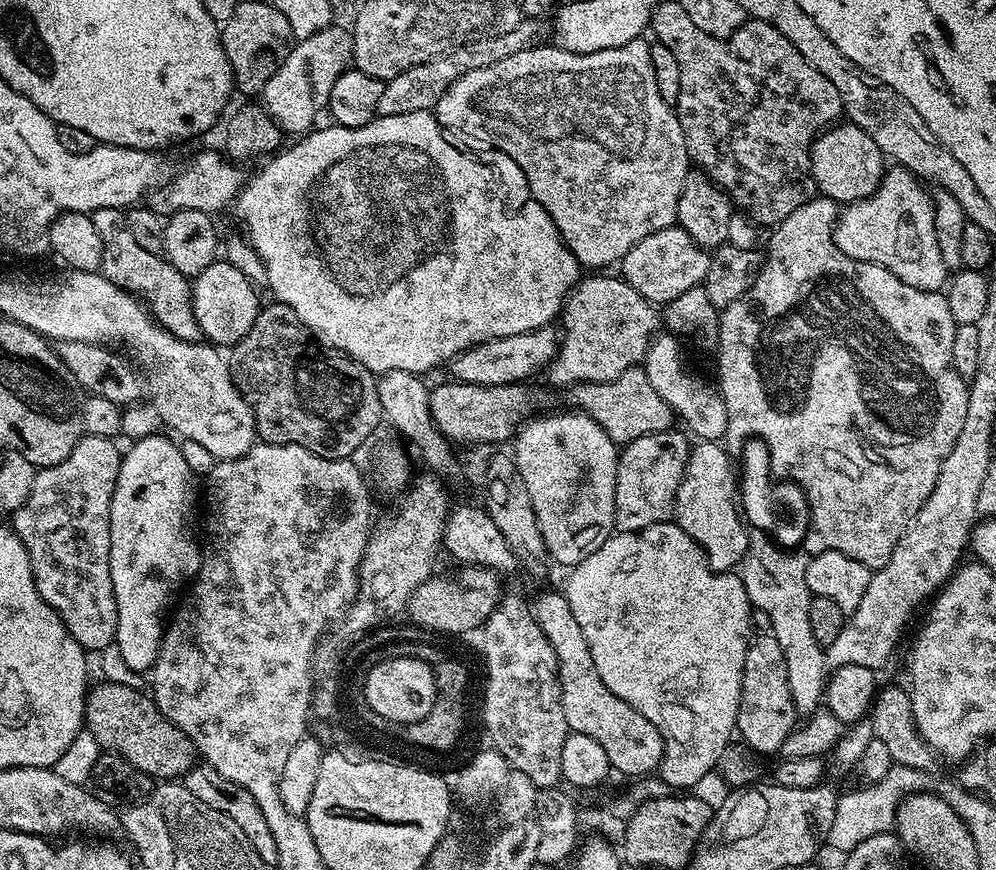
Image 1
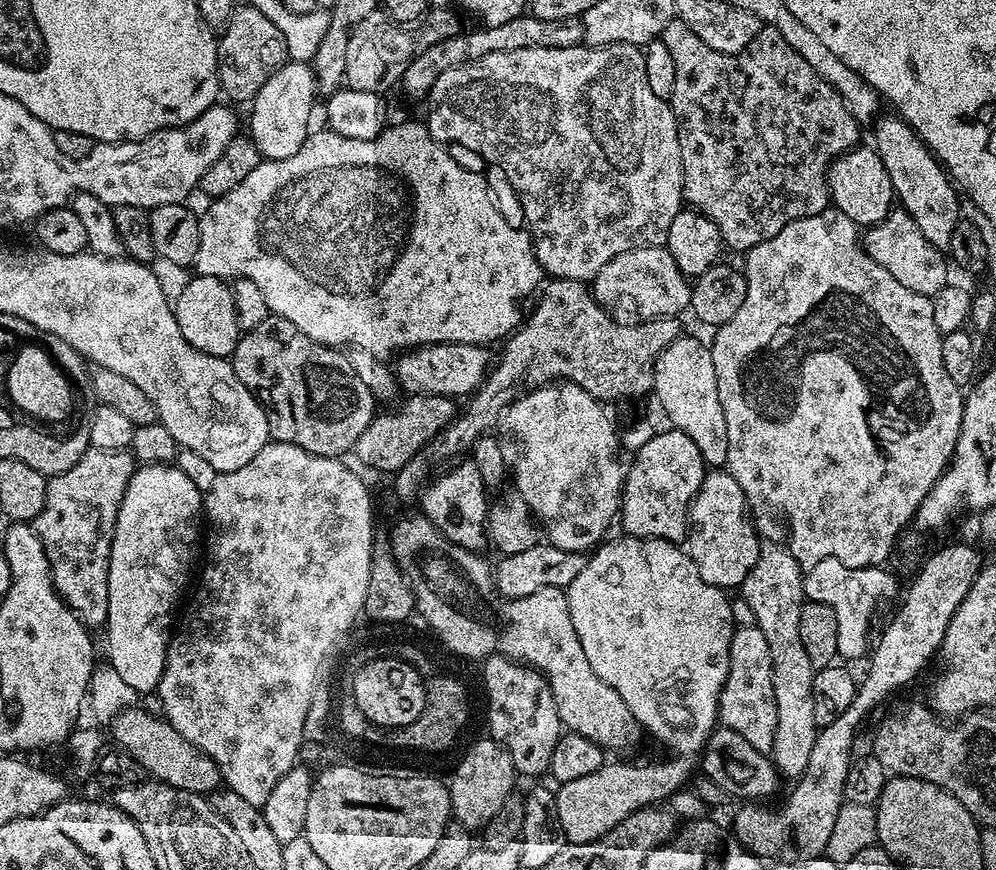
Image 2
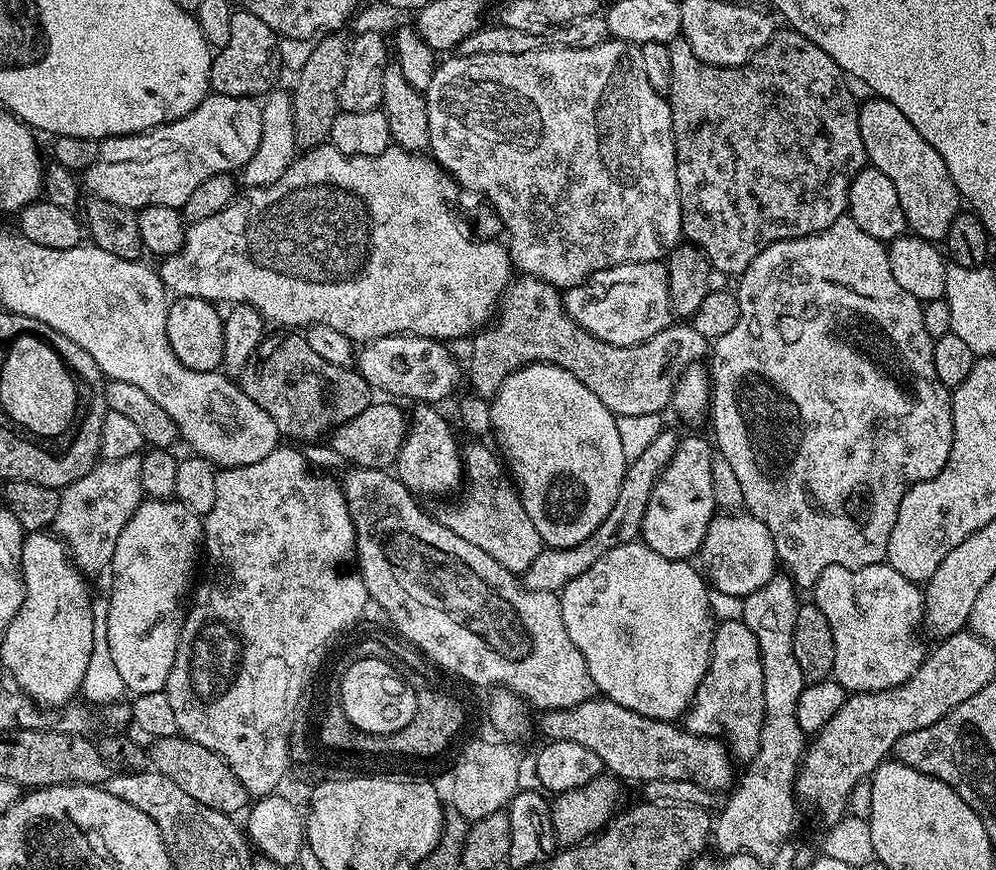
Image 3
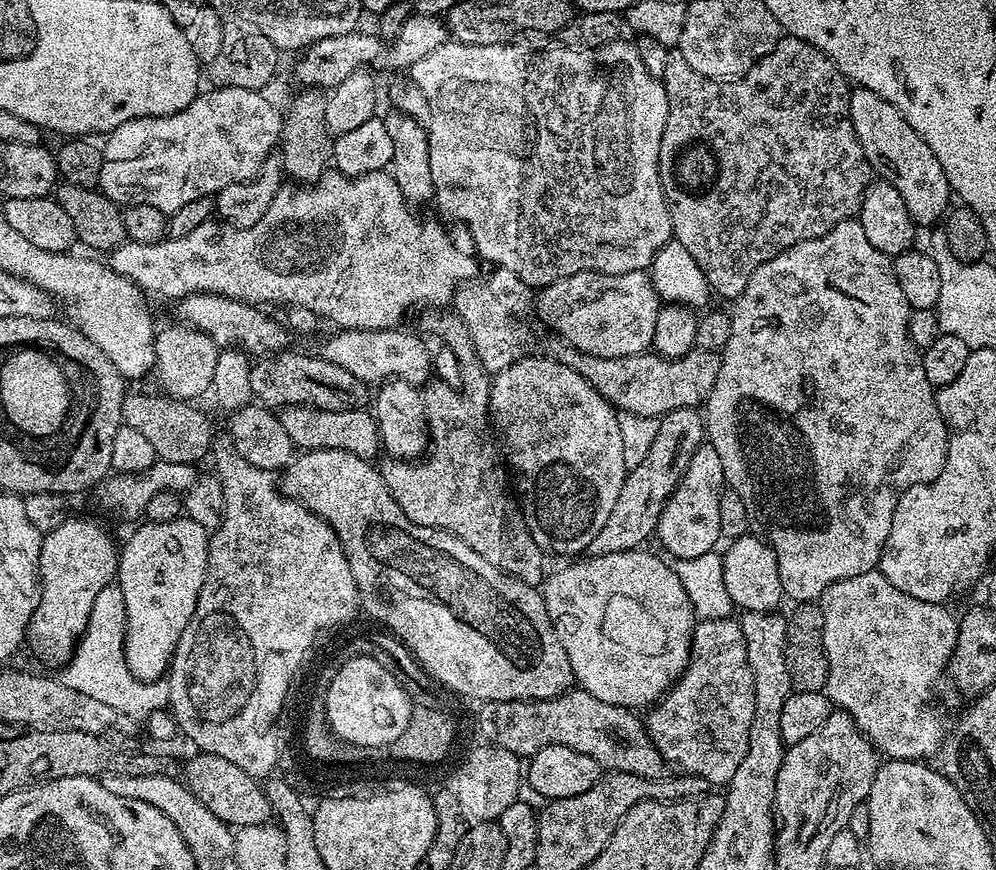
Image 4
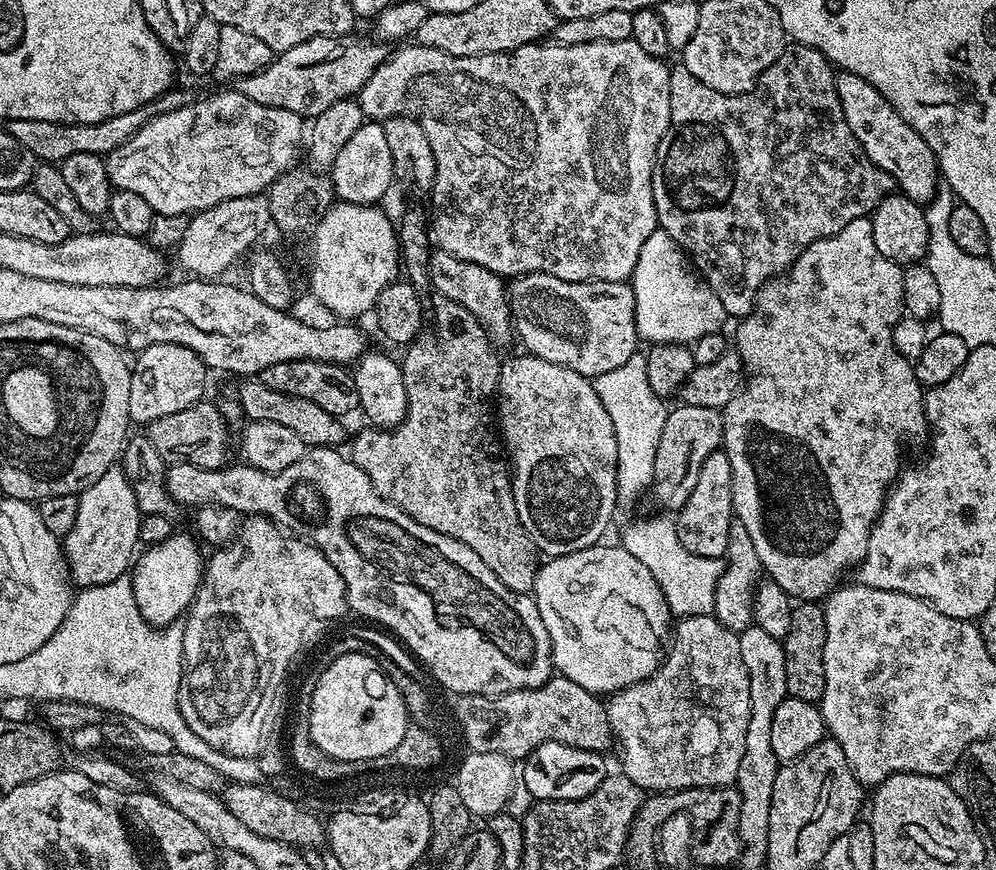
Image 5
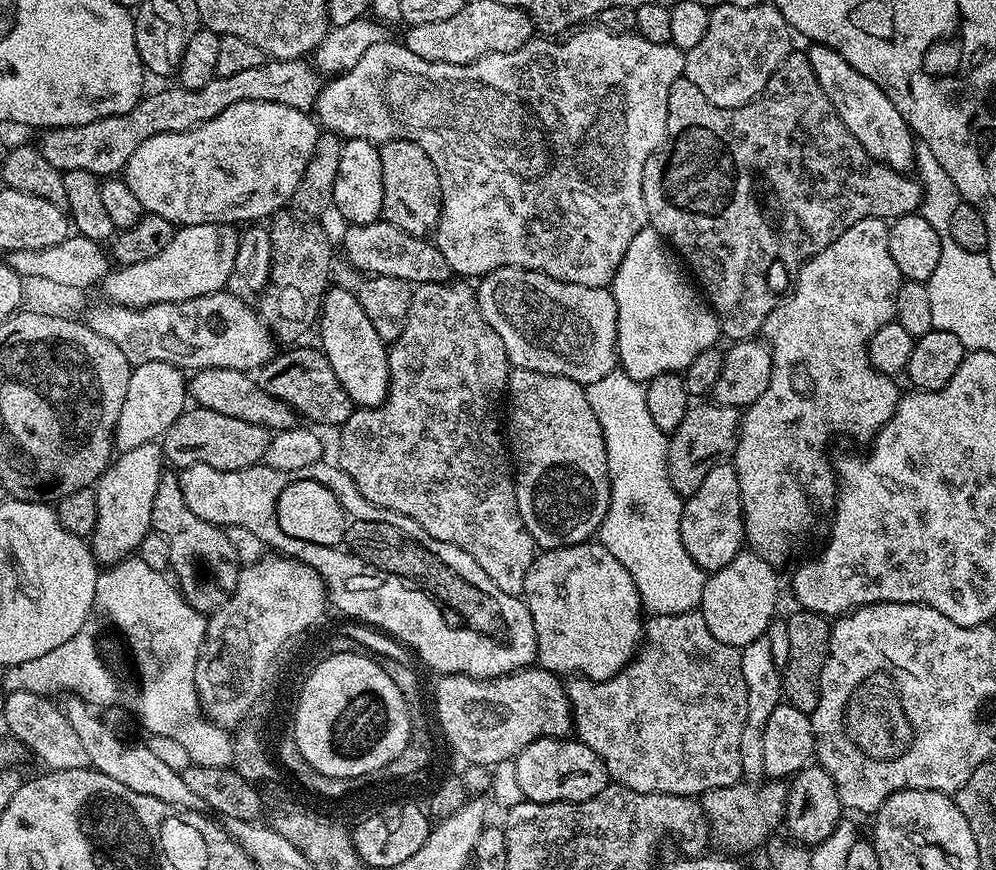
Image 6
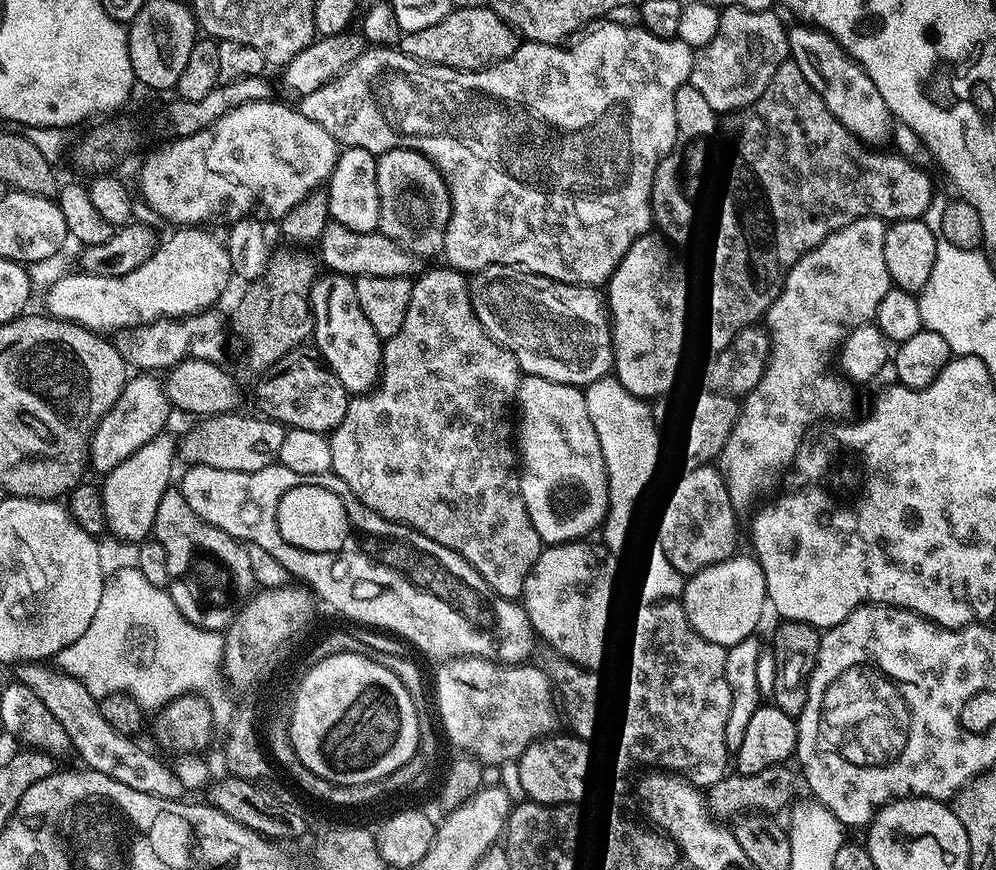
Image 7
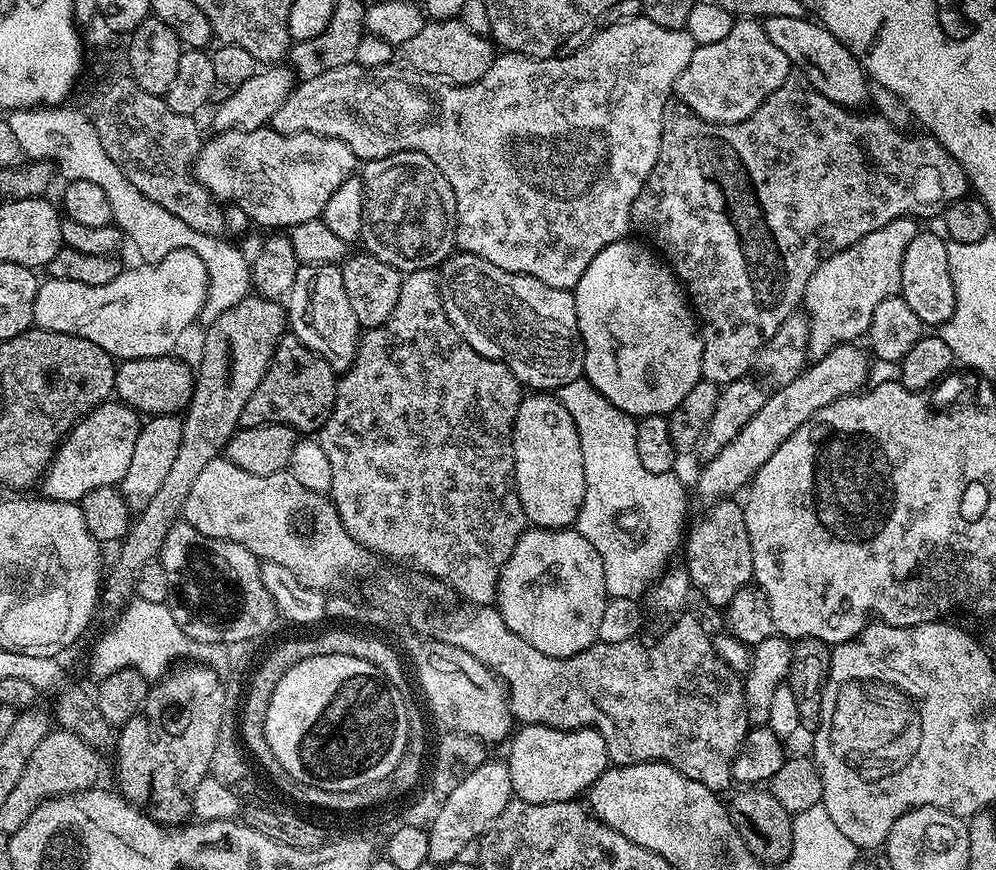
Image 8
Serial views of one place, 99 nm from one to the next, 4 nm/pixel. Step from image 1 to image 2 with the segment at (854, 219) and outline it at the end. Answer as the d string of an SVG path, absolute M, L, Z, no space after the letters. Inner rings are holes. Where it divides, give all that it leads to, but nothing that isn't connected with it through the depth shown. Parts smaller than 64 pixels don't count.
M900 206L893 207L885 220L871 225L863 233L862 243L868 256L874 258L878 266L890 270L890 274L894 274L894 278L898 278L902 286L918 294L931 298L950 282L950 276L948 276L950 264L945 253L927 240L926 234L918 230L918 222L914 222L914 218Z

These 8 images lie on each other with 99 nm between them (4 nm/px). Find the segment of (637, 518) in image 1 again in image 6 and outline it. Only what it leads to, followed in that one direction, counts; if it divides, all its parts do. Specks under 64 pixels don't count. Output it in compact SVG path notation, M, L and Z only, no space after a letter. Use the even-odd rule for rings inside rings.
M731 463L714 466L714 470L702 478L702 486L684 500L680 537L682 546L686 546L686 554L690 554L706 574L722 570L745 547L742 498L738 490L738 474Z

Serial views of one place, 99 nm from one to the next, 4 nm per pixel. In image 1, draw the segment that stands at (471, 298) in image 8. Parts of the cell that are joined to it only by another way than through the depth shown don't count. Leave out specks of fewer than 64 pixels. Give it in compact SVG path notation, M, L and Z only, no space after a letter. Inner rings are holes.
M673 226L666 230L658 230L658 234L650 234L631 248L622 261L622 279L638 294L642 294L652 304L663 306L670 303L678 294L686 294L686 290L701 287L706 278L706 270L710 270L711 255L696 244L682 227Z

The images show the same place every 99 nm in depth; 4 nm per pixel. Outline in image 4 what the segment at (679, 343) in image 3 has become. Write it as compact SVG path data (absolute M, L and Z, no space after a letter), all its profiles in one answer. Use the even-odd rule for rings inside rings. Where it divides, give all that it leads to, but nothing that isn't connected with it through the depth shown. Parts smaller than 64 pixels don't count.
M493 267L491 271L488 280L462 281L452 295L455 315L470 330L476 361L485 372L495 374L527 356L544 353L586 378L586 382L590 382L590 386L594 386L594 390L598 390L598 394L602 394L602 398L606 398L620 412L659 418L670 410L699 409L707 401L714 380L718 378L720 352L707 352L701 348L688 352L678 360L680 376L672 376L677 365L671 359L652 350L622 358L602 358L580 352L541 325L536 314L533 289L522 282L518 274L498 267Z

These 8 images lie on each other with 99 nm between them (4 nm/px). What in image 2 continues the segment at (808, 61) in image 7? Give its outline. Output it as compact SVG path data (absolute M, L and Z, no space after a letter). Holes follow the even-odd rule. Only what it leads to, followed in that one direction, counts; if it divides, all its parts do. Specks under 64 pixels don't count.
M881 115L875 121L874 147L882 158L882 166L886 166L886 174L890 174L895 199L904 211L914 218L914 222L918 222L918 230L926 234L927 240L935 248L947 250L950 238L954 238L954 226L958 226L962 219L961 193L953 177L948 175L944 165L937 160L935 152L928 149L920 135L905 120L900 119L899 115L891 115Z

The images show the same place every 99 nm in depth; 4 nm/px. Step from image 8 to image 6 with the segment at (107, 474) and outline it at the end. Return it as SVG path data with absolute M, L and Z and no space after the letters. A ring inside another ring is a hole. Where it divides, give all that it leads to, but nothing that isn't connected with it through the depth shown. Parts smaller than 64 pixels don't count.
M148 360L145 364L135 365L130 374L130 386L126 386L126 399L118 413L114 437L115 451L122 453L134 450L134 446L159 441L164 432L170 430L170 426L174 426L177 418L186 411L189 400L189 381L175 364Z

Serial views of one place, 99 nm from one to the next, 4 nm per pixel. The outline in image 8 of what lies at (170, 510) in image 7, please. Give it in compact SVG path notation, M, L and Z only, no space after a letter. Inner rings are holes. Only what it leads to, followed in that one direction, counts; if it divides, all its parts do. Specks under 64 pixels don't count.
M183 522L172 523L168 528L166 540L162 542L162 546L166 548L186 548L186 546L206 546L216 550L220 556L224 556L230 566L236 570L242 588L244 588L244 608L242 608L242 616L232 624L230 630L226 630L224 634L198 634L199 639L205 644L222 644L228 643L229 640L241 640L248 636L255 636L263 629L267 629L270 623L274 622L274 614L276 613L276 603L270 598L270 594L266 591L266 586L262 586L262 574L260 573L261 561L252 553L249 548L241 544L235 544L232 540L219 540L218 538L210 538L206 534L202 534L198 530L194 530L194 526Z

